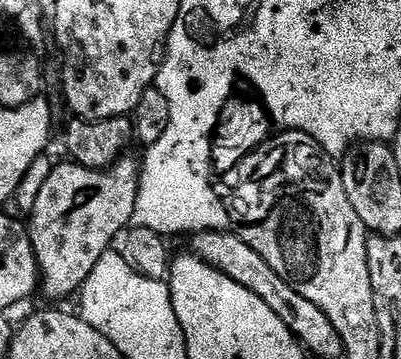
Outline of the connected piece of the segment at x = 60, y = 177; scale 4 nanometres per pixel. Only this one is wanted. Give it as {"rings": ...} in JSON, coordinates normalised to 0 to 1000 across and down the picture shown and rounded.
{"rings":[[[327,429],[272,468],[207,468],[185,451],[140,454],[72,593],[72,655],[97,733],[102,813],[127,836],[185,827],[232,741],[327,624],[342,574],[352,457]]]}

